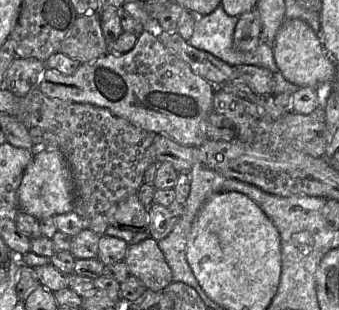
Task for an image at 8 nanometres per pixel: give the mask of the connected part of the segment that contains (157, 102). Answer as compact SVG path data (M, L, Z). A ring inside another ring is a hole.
M143 30L138 35L135 46L129 52L122 55L106 54L93 62L80 64L77 71L71 75L46 68L38 81L37 88L49 98L107 108L115 116L133 125L168 137L185 146L199 146L208 140L206 119L213 112L215 86L194 74L188 64L171 53L158 37L148 30Z

